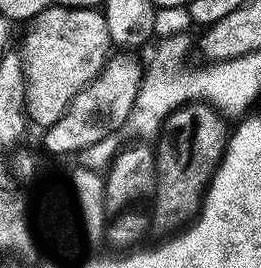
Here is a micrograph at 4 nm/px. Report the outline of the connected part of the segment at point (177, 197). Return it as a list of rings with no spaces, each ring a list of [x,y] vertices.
[[[187,105],[180,107],[179,110],[173,112],[167,118],[167,122],[163,126],[157,139],[157,153],[155,156],[155,197],[153,199],[153,210],[155,206],[155,218],[159,221],[159,226],[163,230],[171,230],[167,232],[175,232],[180,228],[186,227],[198,215],[199,211],[203,208],[203,200],[207,197],[207,189],[211,186],[213,176],[217,172],[217,168],[223,162],[223,157],[227,154],[227,143],[229,141],[229,125],[228,119],[219,114],[213,107],[208,105]]]

